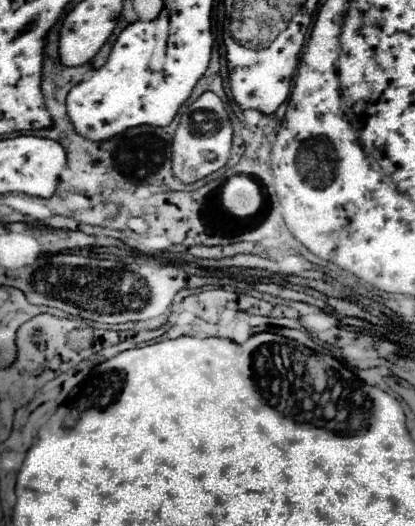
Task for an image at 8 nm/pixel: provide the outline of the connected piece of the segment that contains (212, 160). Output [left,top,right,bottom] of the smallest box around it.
[172,93,232,183]

